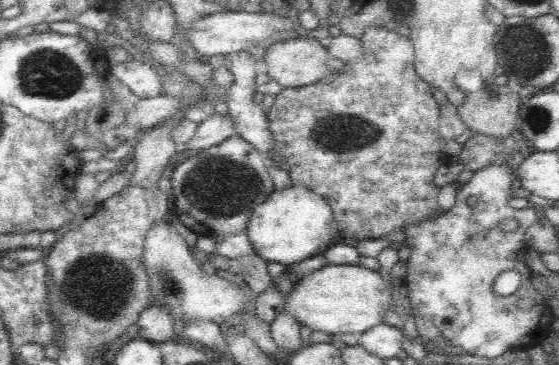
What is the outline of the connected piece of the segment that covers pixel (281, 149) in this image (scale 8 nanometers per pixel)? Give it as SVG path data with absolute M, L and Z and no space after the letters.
M368 27L361 39L362 58L358 60L350 60L346 62L344 67L337 73L326 74L322 76L318 82L300 86L300 88L286 88L275 94L273 105L267 110L267 117L270 123L270 130L274 137L274 153L284 156L285 162L290 165L290 178L293 186L310 186L310 190L322 194L334 212L334 220L338 222L340 234L344 242L352 242L355 244L358 240L364 238L380 238L386 236L390 232L398 232L400 228L406 228L410 224L422 222L422 220L430 220L436 216L436 212L441 212L438 206L436 196L441 188L434 184L434 174L436 170L450 160L450 155L446 153L446 140L442 138L438 132L438 116L440 107L432 95L432 86L424 82L415 71L415 66L412 66L415 49L410 41L410 38L405 35L400 35L396 31L389 30L386 27Z

